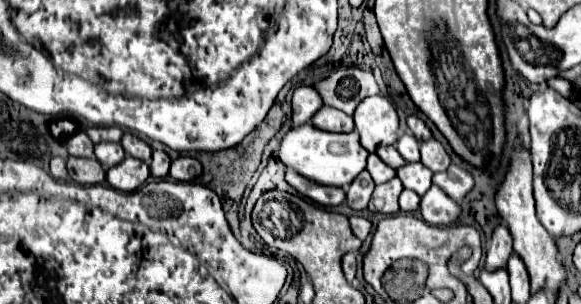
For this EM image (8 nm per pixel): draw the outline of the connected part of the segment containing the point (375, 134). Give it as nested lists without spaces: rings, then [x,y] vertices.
[[[383,95],[363,99],[355,109],[355,129],[369,153],[375,153],[379,145],[395,145],[399,117],[393,103]]]

